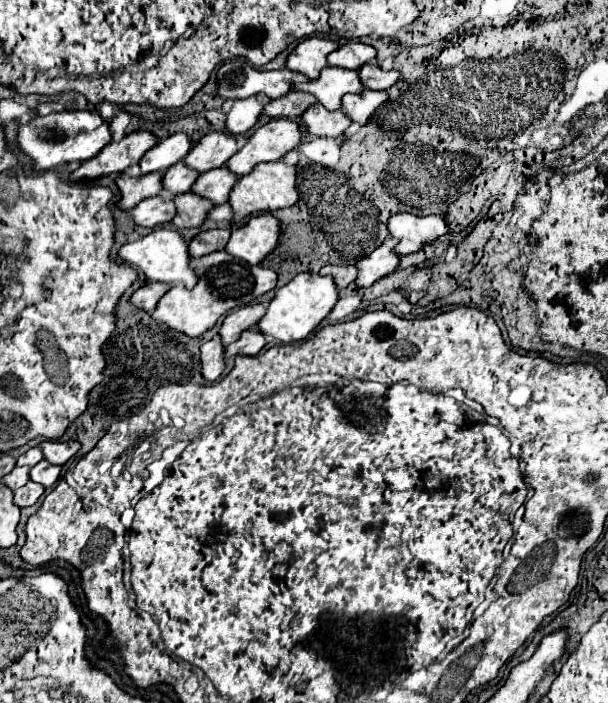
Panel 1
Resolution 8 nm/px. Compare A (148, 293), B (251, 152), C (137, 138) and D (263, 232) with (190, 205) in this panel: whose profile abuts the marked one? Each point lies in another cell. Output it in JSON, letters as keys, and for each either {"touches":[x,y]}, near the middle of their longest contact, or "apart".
{"A":"apart","B":"apart","C":"apart","D":"apart"}

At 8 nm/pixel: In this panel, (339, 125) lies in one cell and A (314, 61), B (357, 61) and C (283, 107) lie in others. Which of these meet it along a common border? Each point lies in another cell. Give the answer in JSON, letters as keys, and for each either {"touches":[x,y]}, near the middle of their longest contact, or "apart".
{"A":"apart","B":"apart","C":{"touches":[307,108]}}

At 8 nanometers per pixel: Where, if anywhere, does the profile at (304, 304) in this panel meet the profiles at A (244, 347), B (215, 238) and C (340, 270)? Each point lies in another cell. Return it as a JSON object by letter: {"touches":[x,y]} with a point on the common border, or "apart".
{"A":{"touches":[261,331]},"B":"apart","C":{"touches":[332,278]}}

